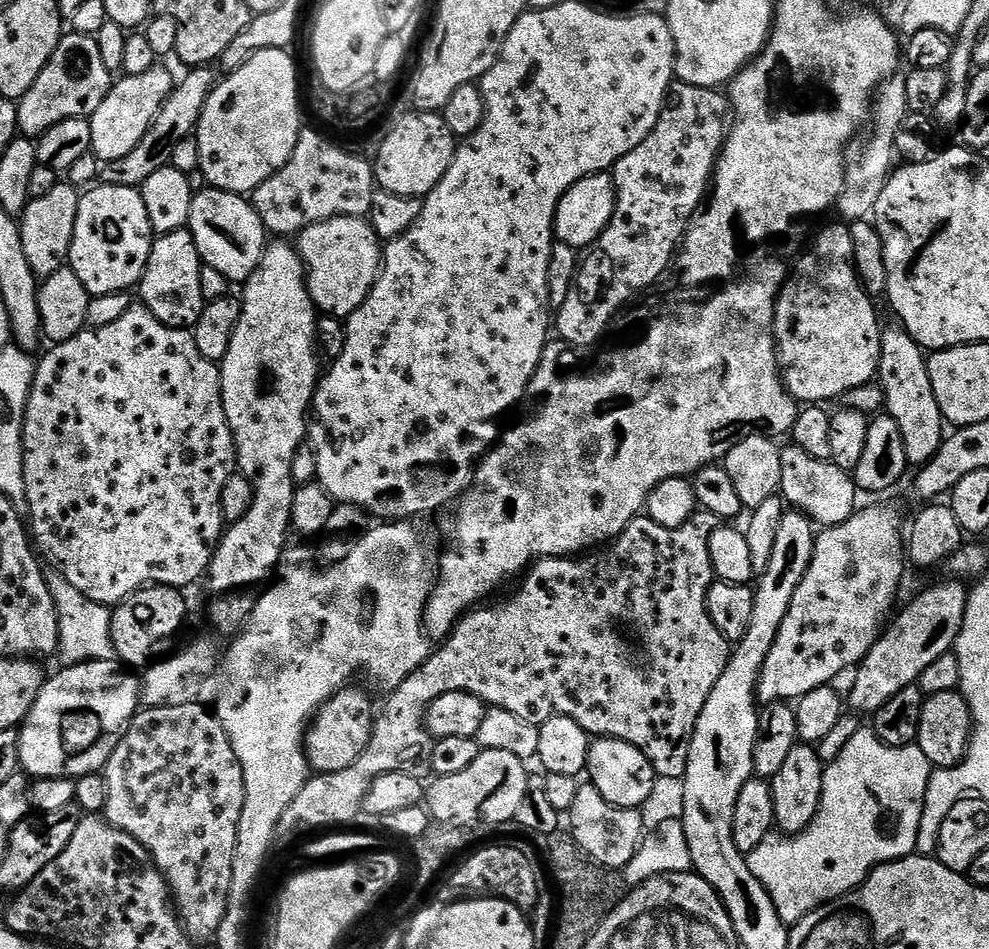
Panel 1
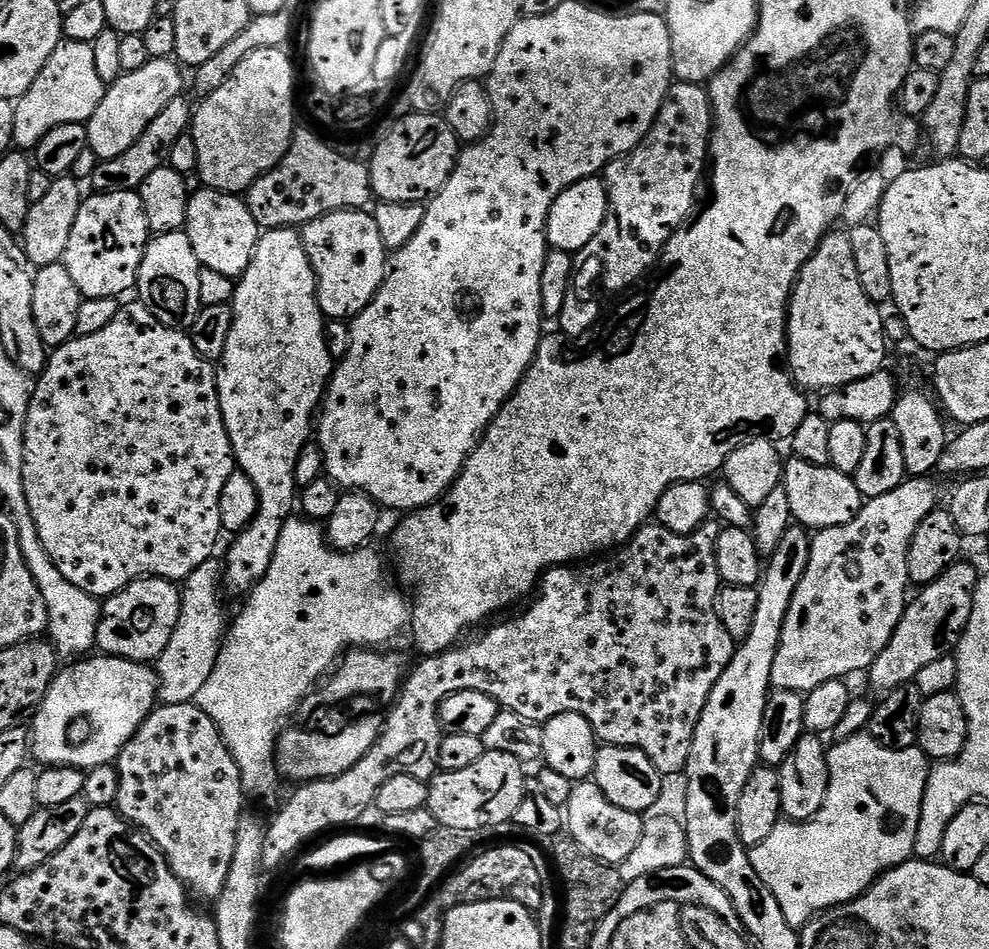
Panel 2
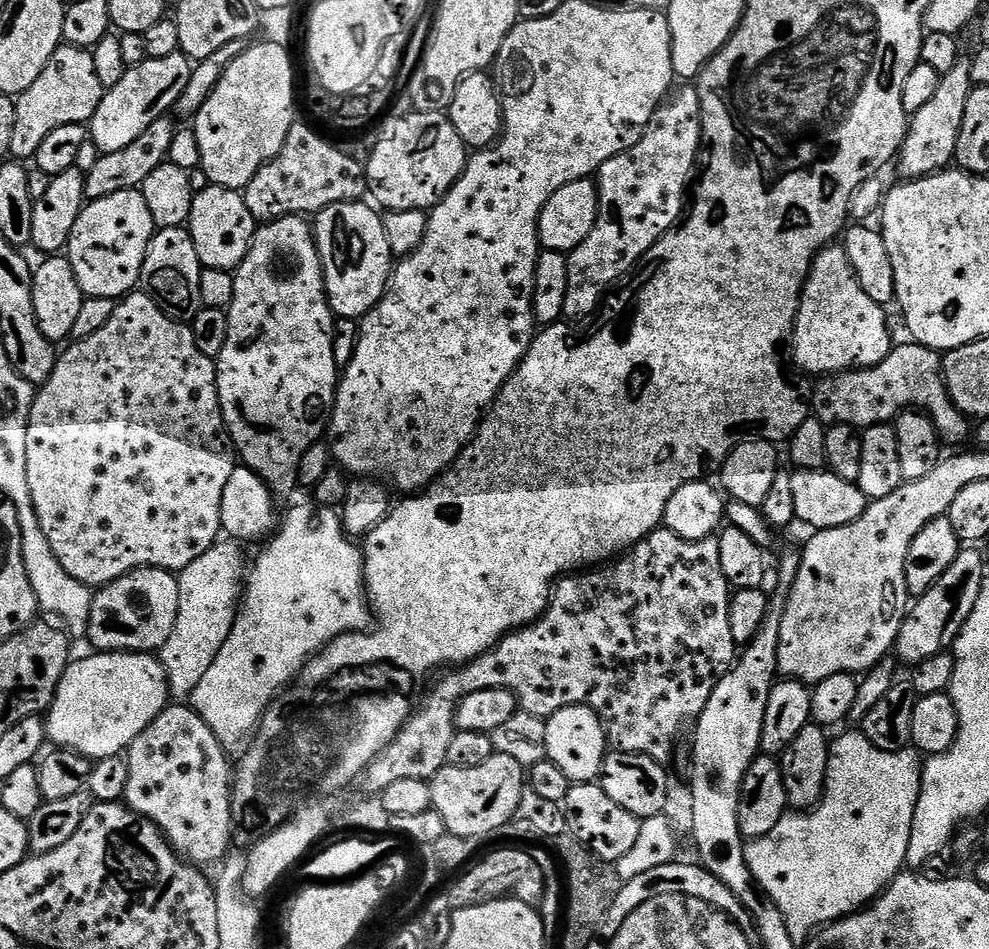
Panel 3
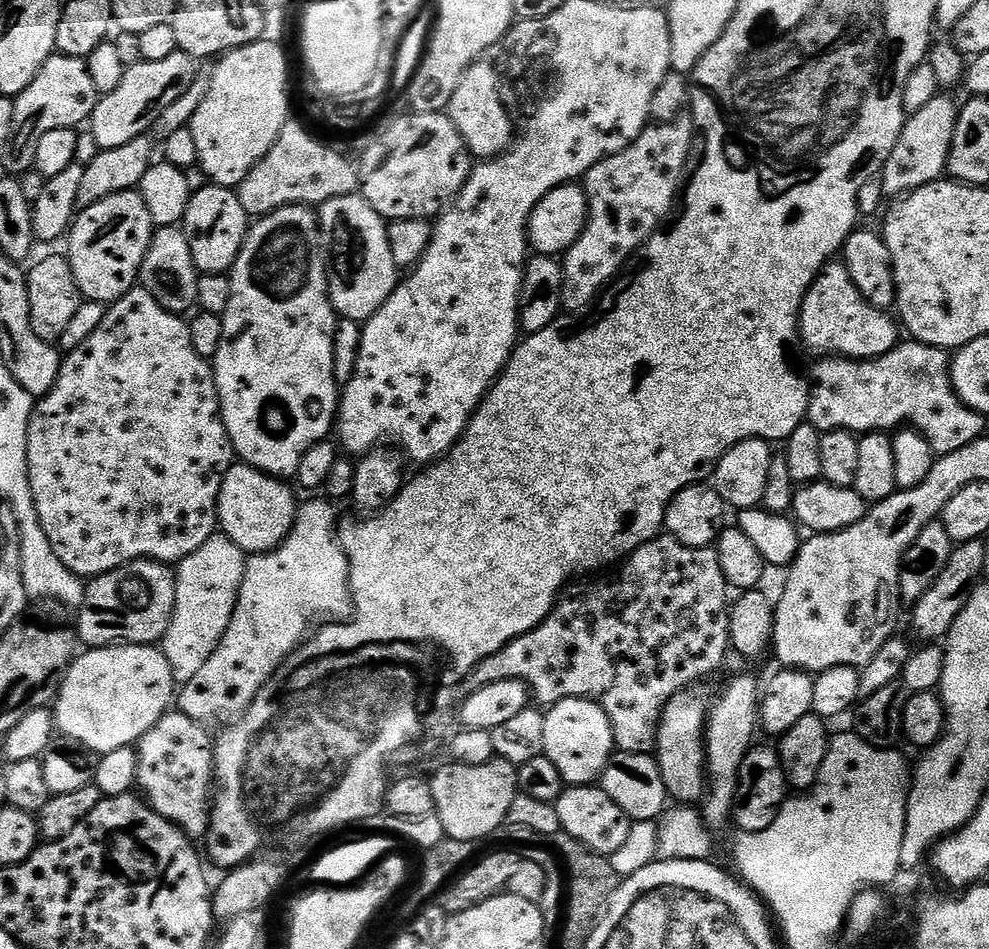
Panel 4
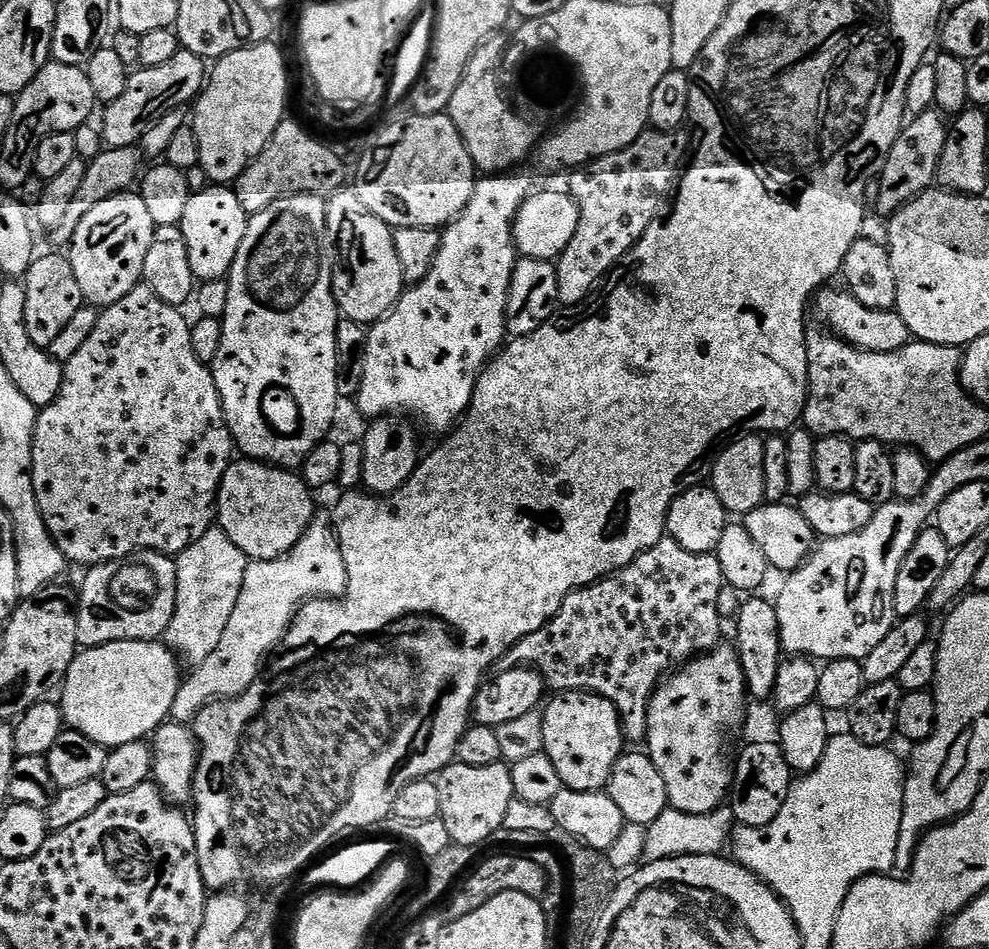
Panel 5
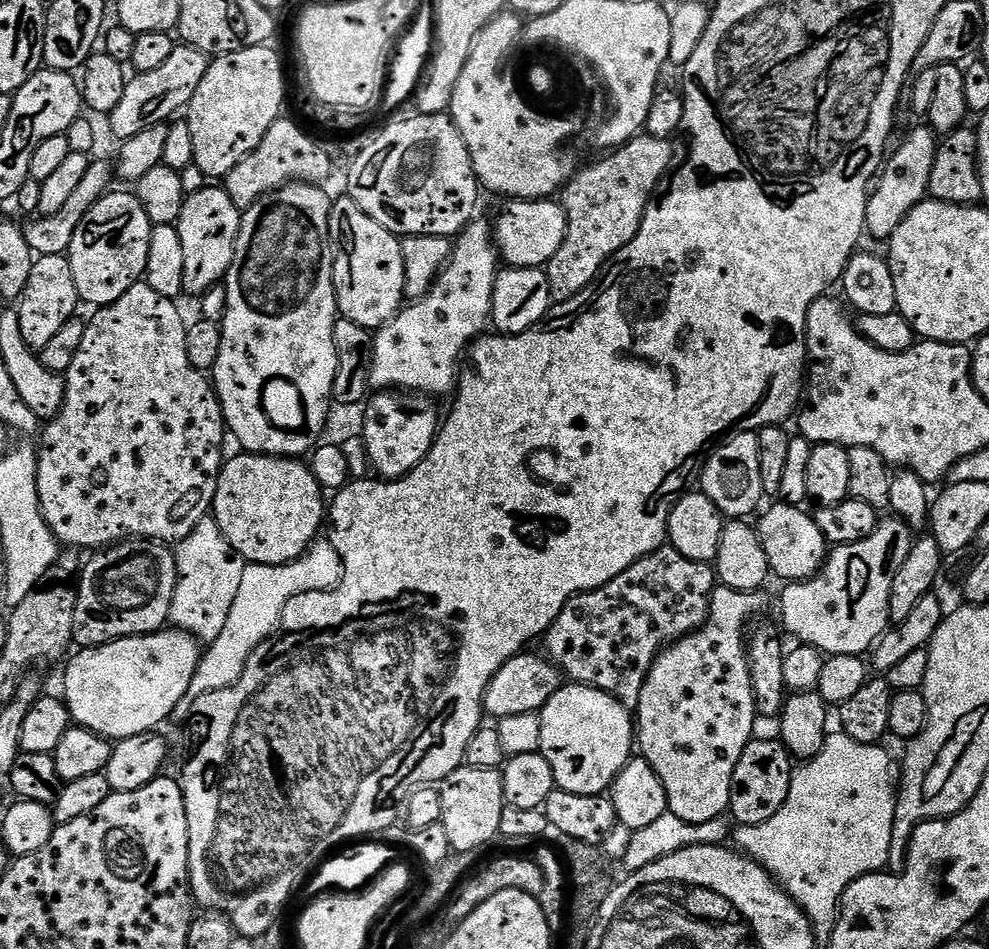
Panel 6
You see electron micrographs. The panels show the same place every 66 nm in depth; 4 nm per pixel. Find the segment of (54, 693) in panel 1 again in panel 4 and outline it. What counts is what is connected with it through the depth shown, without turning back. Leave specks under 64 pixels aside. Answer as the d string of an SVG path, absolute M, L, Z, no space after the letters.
M113 644L106 648L84 650L73 660L60 681L60 691L54 701L54 724L60 736L68 736L85 744L91 752L103 754L135 745L146 730L169 711L174 700L172 667L163 651L150 644Z

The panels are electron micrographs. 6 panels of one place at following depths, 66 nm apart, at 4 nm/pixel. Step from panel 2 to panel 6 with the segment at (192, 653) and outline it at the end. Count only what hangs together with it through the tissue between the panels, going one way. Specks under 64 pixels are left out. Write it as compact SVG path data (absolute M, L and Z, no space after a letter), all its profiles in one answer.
M214 518L203 520L192 533L175 545L176 589L170 606L169 621L179 631L195 636L197 641L210 645L230 618L230 606L242 586L245 561L226 542L218 522Z

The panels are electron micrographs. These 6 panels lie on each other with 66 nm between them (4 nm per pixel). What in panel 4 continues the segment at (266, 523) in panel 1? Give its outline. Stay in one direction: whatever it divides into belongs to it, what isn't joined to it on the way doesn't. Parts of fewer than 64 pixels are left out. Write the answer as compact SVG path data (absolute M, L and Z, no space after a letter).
M303 204L274 210L269 216L259 217L249 227L248 237L245 238L242 250L230 269L230 306L226 306L222 317L224 333L214 361L216 389L220 395L220 415L224 418L233 453L250 467L277 478L295 478L306 450L310 450L310 446L318 442L329 439L328 431L331 428L333 431L338 420L338 385L334 374L334 342L332 341L332 336L336 333L338 317L332 306L332 299L328 297L328 269L325 257L323 260L319 250L312 245L312 236L318 235L319 232L322 232L322 224L317 213Z

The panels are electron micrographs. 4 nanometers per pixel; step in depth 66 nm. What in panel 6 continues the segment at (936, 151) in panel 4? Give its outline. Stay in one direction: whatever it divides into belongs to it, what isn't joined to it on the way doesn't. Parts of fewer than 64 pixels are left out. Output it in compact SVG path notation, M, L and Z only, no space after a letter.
M921 126L916 128L900 144L896 153L893 151L887 157L886 163L871 189L864 226L867 235L876 240L887 242L892 239L894 230L902 226L902 218L914 210L929 195L930 170L934 170L934 158L938 137L931 128Z

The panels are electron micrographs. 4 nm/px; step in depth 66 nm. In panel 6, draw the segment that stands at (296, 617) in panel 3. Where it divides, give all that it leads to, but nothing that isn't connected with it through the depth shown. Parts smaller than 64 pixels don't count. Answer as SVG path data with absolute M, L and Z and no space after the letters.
M330 542L320 543L313 543L303 556L291 560L289 564L245 563L242 586L234 597L234 606L230 606L230 618L226 618L226 627L201 655L188 695L172 711L173 721L187 721L192 715L192 701L202 694L229 688L238 682L238 678L242 678L252 651L279 629L282 610L286 610L286 602L290 602L292 596L300 592L323 592L325 588L334 588L339 584L344 575L344 564L338 550Z

